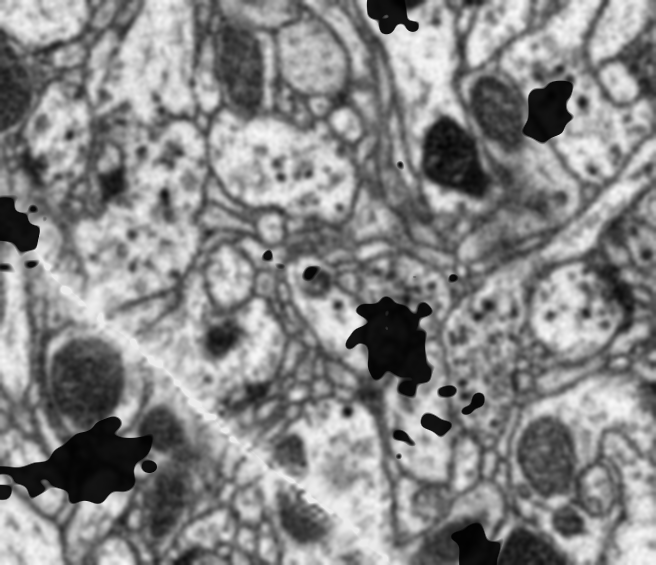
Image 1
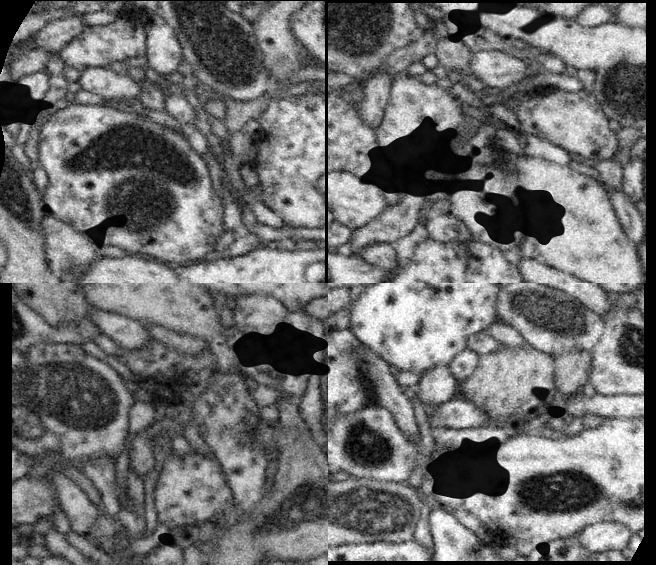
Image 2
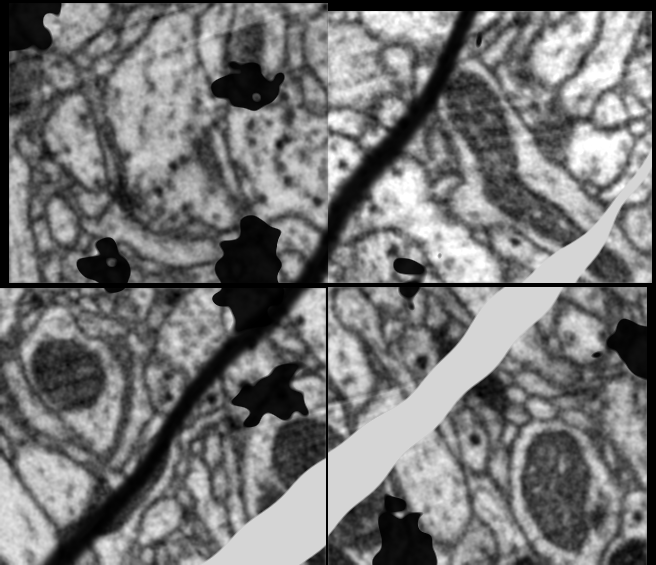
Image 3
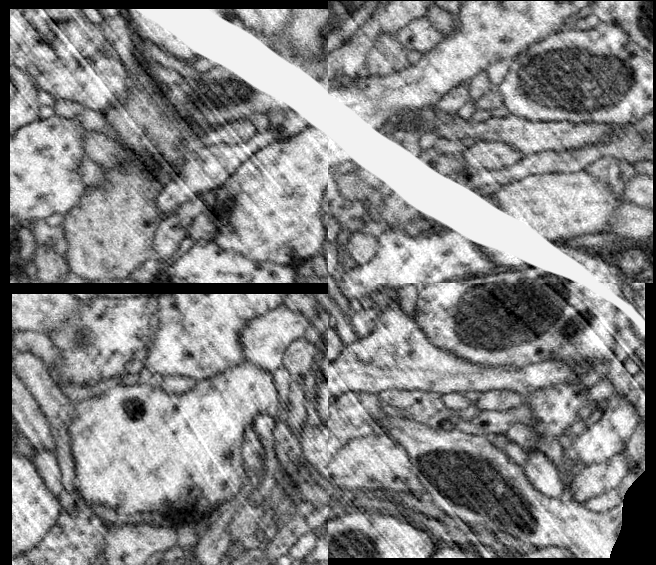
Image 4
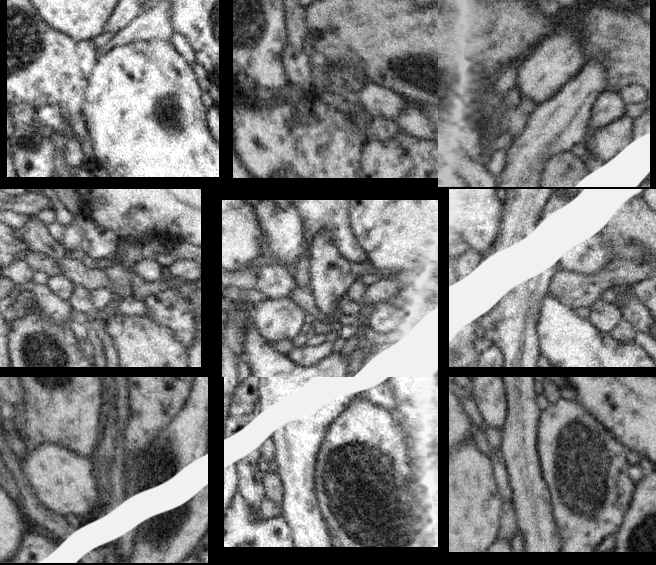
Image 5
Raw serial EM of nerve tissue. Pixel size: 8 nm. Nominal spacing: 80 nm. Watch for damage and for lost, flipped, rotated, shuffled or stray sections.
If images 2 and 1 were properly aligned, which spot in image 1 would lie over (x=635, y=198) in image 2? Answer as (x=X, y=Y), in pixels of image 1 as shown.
(x=94, y=40)

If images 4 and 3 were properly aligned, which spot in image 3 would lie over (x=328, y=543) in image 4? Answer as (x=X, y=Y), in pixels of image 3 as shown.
(x=77, y=351)

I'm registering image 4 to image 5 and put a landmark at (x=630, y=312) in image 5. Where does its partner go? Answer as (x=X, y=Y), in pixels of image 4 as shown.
(x=423, y=7)

